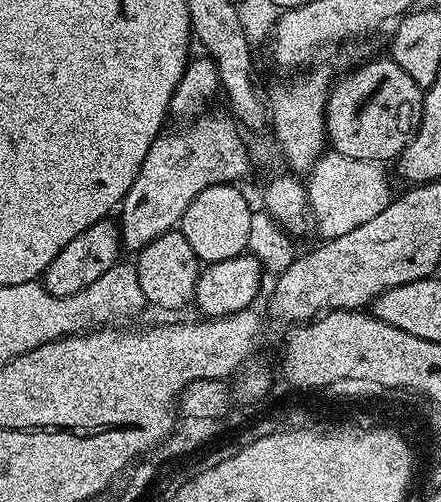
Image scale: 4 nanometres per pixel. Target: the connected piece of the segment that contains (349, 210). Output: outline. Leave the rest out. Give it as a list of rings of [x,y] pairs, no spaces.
[[[334,150],[324,151],[319,157],[317,163],[311,168],[307,178],[307,204],[313,224],[316,224],[318,232],[322,239],[331,239],[341,237],[350,230],[355,230],[364,222],[369,222],[377,214],[381,214],[393,199],[393,191],[384,170],[386,168],[382,163],[373,160],[363,160],[347,158],[345,155],[337,154]]]

